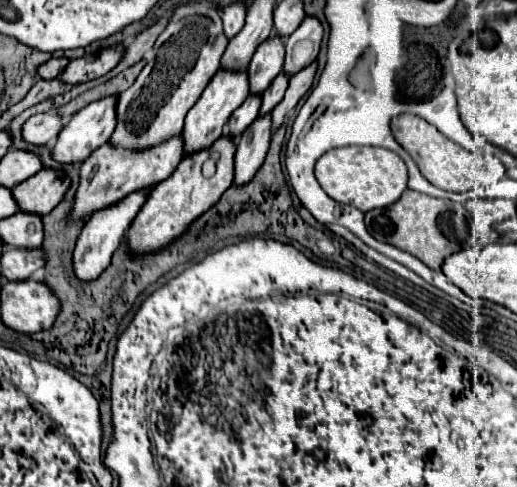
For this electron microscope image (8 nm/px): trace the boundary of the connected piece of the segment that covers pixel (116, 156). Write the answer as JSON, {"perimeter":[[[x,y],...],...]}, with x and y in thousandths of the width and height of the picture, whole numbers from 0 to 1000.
{"perimeter":[[[342,275],[338,283],[327,283],[323,292],[311,292],[308,300],[292,300],[292,308],[230,308],[230,300],[215,300],[211,292],[191,300],[191,308],[184,308],[176,324],[168,324],[157,341],[157,378],[145,398],[137,448],[141,452],[157,444],[172,448],[184,431],[222,419],[250,394],[315,374],[335,357],[338,341],[354,329],[358,320],[354,300],[358,292],[350,275]]]}

